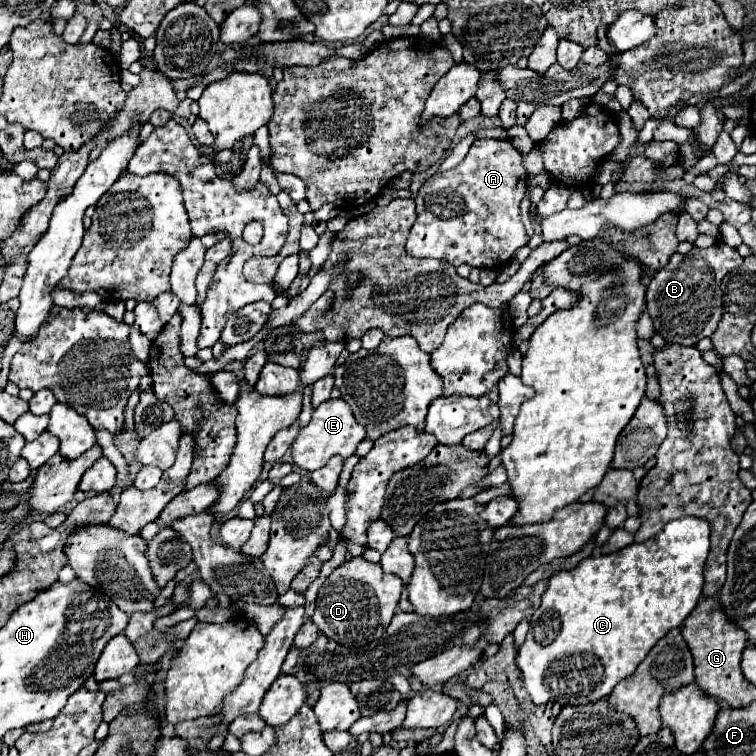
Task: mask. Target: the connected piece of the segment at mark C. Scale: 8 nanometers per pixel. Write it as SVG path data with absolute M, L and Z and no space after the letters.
M684 516L678 520L670 520L656 536L652 536L646 542L634 542L614 554L594 554L584 558L576 568L572 570L560 570L554 572L550 578L550 584L546 588L546 592L542 594L542 602L538 606L538 610L534 612L534 616L530 618L530 630L526 636L526 642L520 646L518 654L516 654L516 664L522 670L522 680L524 680L524 688L528 690L530 698L534 704L546 704L546 702L558 702L560 706L582 706L582 704L592 704L598 700L608 698L608 694L612 692L612 688L626 676L630 676L634 672L634 668L638 666L638 662L644 660L644 656L650 652L650 648L664 638L672 628L682 626L682 622L688 618L688 614L696 608L698 598L702 594L702 572L704 572L704 562L710 550L710 526L706 524L706 520L694 518L694 516Z

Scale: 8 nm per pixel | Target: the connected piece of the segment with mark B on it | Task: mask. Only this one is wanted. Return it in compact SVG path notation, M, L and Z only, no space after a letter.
M724 242L710 248L692 248L688 254L672 254L668 264L658 270L646 290L646 308L656 332L680 346L696 346L698 340L710 336L722 316L722 278L742 264L742 256Z

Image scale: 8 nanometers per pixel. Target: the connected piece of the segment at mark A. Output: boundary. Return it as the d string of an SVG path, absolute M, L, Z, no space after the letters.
M486 138L486 140L476 140L472 146L470 146L470 152L466 154L466 160L462 160L456 168L448 170L448 172L442 172L442 174L436 174L432 176L430 180L426 180L422 184L422 188L418 190L416 194L416 222L408 234L408 240L406 240L406 254L414 256L414 258L436 258L436 260L446 260L450 262L452 266L462 266L462 264L468 264L468 266L476 266L476 268L492 268L496 270L498 266L506 264L514 252L522 246L528 244L528 234L524 230L524 224L522 224L522 218L520 218L520 202L526 194L526 182L528 182L528 174L522 166L522 154L508 142L508 140L492 140L492 138Z

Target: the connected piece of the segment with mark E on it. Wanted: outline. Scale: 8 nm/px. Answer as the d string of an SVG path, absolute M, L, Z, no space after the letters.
M338 398L338 400L326 400L322 402L318 408L314 408L312 420L308 422L308 426L304 426L298 434L298 438L292 444L292 460L298 468L306 470L306 472L314 472L318 468L322 468L326 464L326 460L330 460L332 456L342 456L348 458L354 454L356 446L364 440L366 430L356 422L350 406Z

